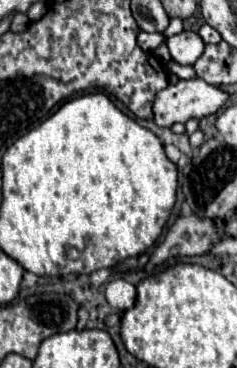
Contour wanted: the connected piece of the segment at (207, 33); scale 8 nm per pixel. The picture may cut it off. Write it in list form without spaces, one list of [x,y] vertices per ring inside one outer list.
[[[203,24],[197,34],[201,36],[201,40],[203,40],[205,44],[219,44],[219,42],[221,42],[221,34],[219,34],[217,30],[213,30],[209,24]]]

